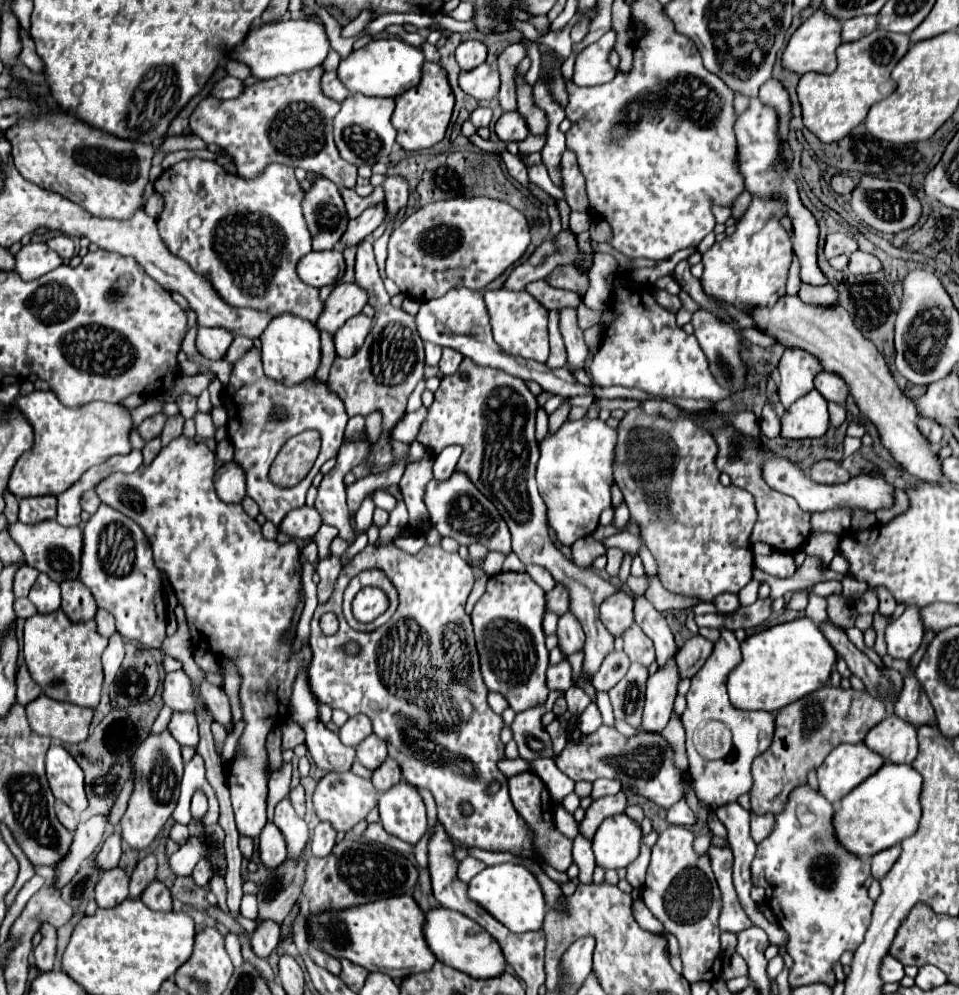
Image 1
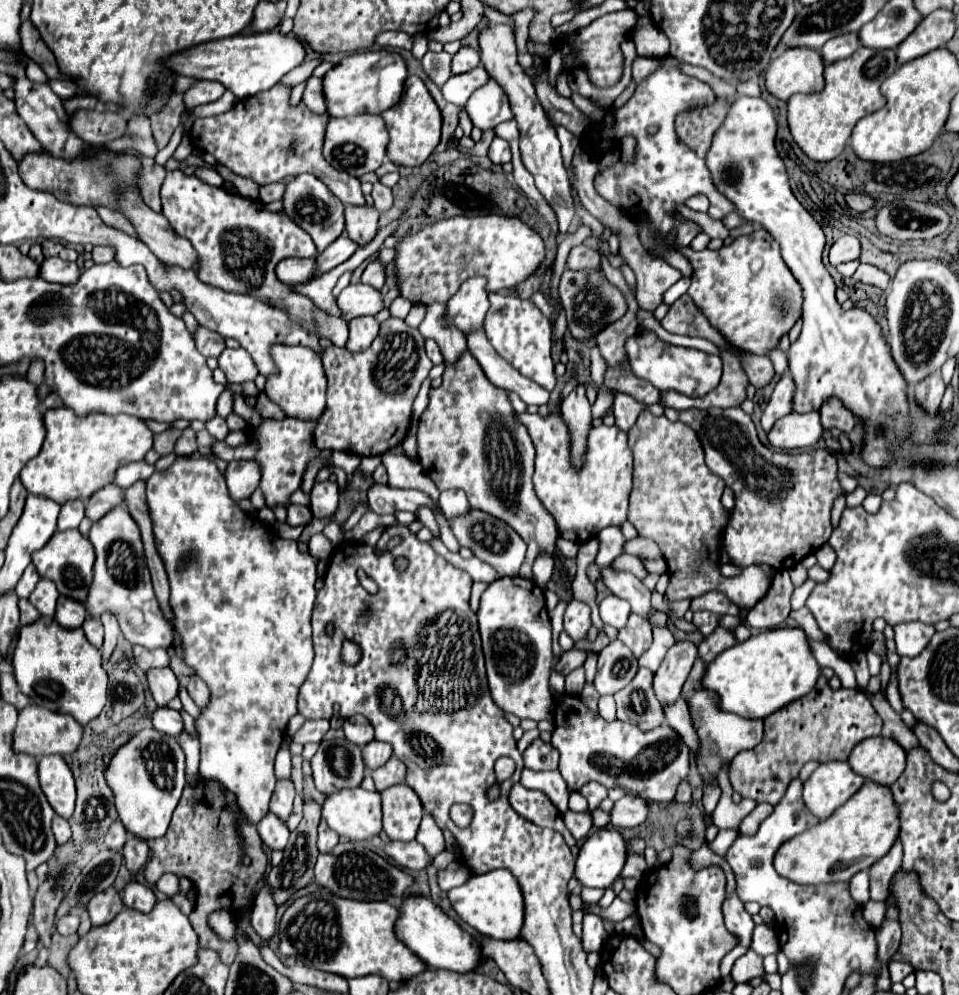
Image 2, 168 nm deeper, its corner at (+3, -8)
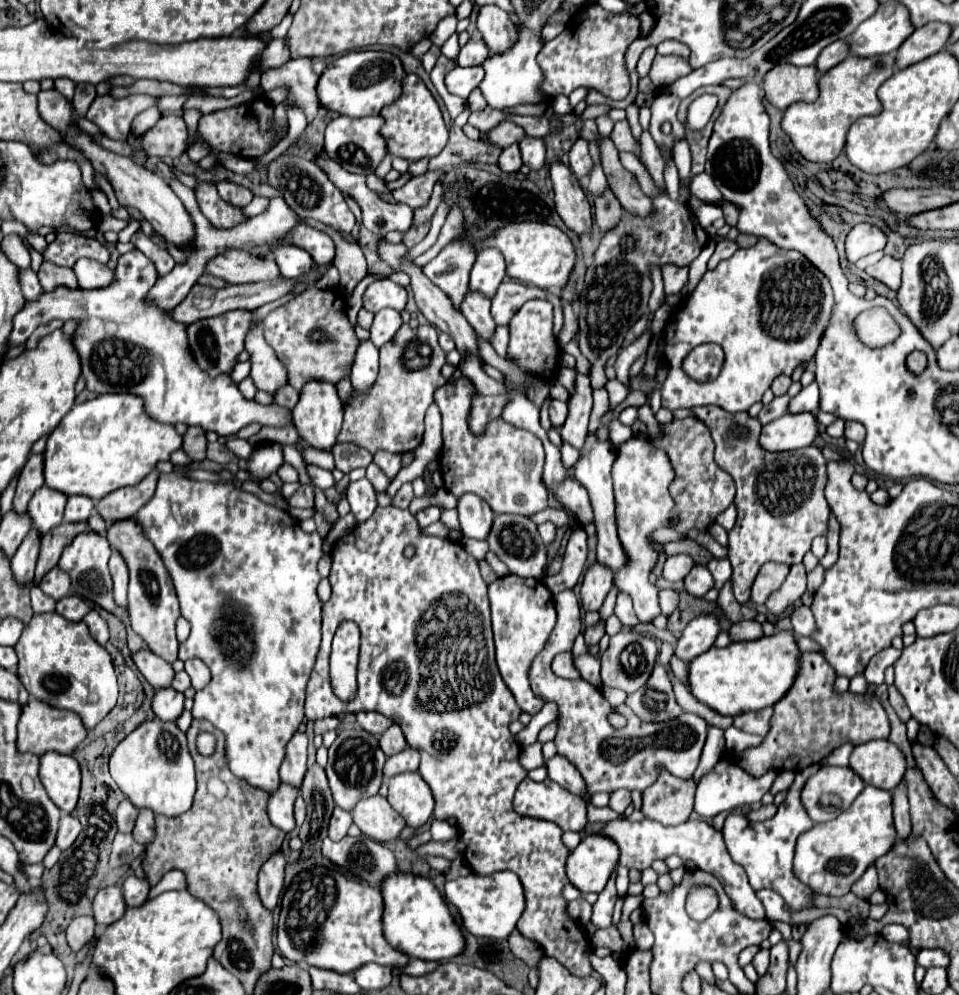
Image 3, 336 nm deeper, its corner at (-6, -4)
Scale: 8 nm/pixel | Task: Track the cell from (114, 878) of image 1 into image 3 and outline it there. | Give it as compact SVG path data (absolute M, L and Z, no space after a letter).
M104 887L96 893L92 903L92 913L98 925L104 925L104 927L112 925L124 915L124 911L126 911L126 903L120 887Z

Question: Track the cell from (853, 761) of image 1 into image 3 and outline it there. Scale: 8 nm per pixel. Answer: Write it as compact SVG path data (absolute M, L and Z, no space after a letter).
M822 765L804 785L800 799L814 823L838 817L864 789L864 783L850 767Z

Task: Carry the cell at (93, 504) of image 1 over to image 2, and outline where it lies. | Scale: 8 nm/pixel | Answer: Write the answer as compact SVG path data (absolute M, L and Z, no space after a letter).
M107 485L89 497L89 501L85 503L85 515L91 521L97 521L105 513L109 513L109 509L117 507L121 503L121 499L123 499L123 489L119 489L115 485Z

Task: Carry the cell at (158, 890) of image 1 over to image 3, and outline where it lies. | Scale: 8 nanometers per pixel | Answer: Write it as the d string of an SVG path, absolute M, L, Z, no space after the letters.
M130 875L124 885L122 885L122 891L124 891L124 901L128 907L140 907L146 899L148 899L148 891L150 891L150 885L146 879L138 879L134 875Z

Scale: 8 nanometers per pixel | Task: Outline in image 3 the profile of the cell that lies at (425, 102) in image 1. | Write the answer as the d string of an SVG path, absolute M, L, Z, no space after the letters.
M414 73L402 79L402 95L392 105L386 105L380 111L380 115L384 117L384 125L380 133L386 141L388 153L392 153L394 157L402 157L408 161L418 161L424 157L430 159L438 155L448 143L448 129L446 129L442 111L436 99L432 97L432 93L428 91L428 87Z

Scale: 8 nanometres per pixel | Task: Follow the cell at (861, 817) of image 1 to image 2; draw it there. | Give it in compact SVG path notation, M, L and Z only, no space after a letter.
M865 781L865 785L831 817L781 845L775 855L775 869L781 877L801 885L849 881L855 873L869 869L875 861L887 855L899 833L899 807L893 801L891 787Z

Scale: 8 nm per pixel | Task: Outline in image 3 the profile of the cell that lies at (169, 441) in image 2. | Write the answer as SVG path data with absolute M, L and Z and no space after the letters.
M190 427L188 433L184 435L184 445L182 449L194 459L194 461L204 461L206 459L206 431L202 427Z

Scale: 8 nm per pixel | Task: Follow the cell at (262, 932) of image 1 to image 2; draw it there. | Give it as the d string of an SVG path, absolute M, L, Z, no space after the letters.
M265 885L261 893L255 897L253 909L251 909L251 925L263 941L269 941L277 931L275 909L277 907L273 905L273 897L269 897L269 887Z

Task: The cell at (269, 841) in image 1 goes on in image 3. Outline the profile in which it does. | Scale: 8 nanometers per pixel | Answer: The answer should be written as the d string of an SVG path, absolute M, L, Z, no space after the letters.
M280 783L280 787L276 791L270 793L268 799L268 817L272 821L272 825L280 827L282 831L292 831L296 827L294 823L294 801L298 797L298 789L294 785L288 783Z

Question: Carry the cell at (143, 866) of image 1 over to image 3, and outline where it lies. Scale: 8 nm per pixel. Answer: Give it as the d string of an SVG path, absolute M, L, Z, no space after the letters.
M138 809L138 819L136 819L136 827L132 831L134 839L138 839L140 843L148 843L154 837L154 813L150 809Z

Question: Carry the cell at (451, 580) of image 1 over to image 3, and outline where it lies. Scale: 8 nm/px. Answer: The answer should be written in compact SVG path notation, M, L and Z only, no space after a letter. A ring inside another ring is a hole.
M388 505L376 507L376 511L366 521L358 523L346 537L336 541L332 549L332 571L328 579L332 585L332 597L322 605L322 645L306 689L306 717L316 721L330 715L338 715L340 711L346 713L378 711L390 717L394 723L398 723L406 735L408 745L418 749L418 753L422 755L418 773L424 777L424 781L430 785L434 793L436 799L434 815L438 819L456 817L462 837L460 841L466 843L464 859L470 863L474 873L492 875L498 871L512 871L524 885L526 907L518 921L518 931L524 937L538 943L544 949L544 955L560 961L570 973L578 977L592 975L588 961L590 945L580 925L568 917L566 899L562 897L562 887L568 883L564 865L570 855L570 851L562 843L562 829L548 821L520 817L512 809L514 791L526 777L526 771L522 771L522 765L518 765L520 745L516 743L508 725L516 721L522 711L516 705L514 695L502 681L496 667L486 583L480 577L478 561L464 551L460 541L452 543L450 539L420 535L420 525L416 523L416 517L408 509ZM406 545L416 547L416 555L412 559L404 557ZM342 621L354 621L362 631L358 697L348 703L342 703L338 697L334 697L330 689L330 641L334 637L334 629ZM470 681L474 681L472 685L474 705L464 703L464 689L470 689Z

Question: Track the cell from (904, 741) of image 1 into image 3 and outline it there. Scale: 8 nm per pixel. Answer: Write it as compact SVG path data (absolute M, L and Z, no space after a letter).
M880 739L856 745L848 767L854 769L866 785L890 791L902 781L906 773L906 759L894 743Z

